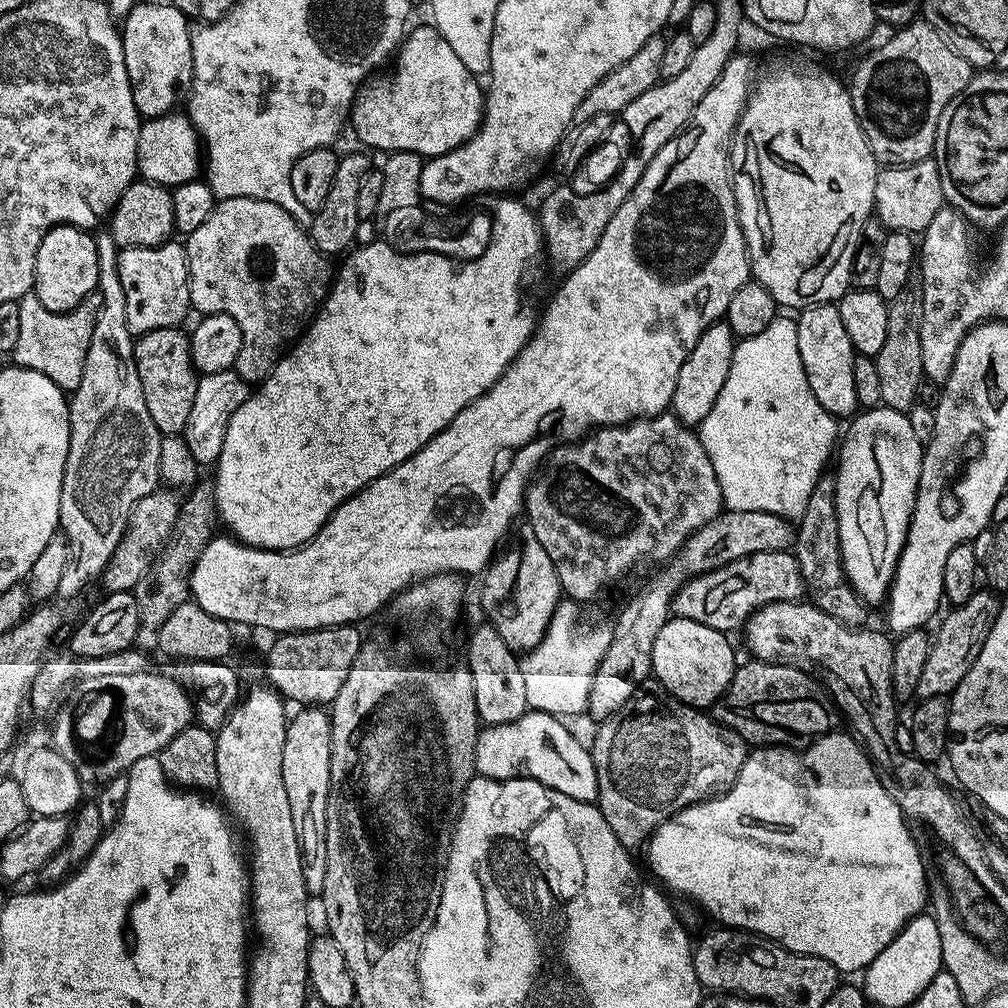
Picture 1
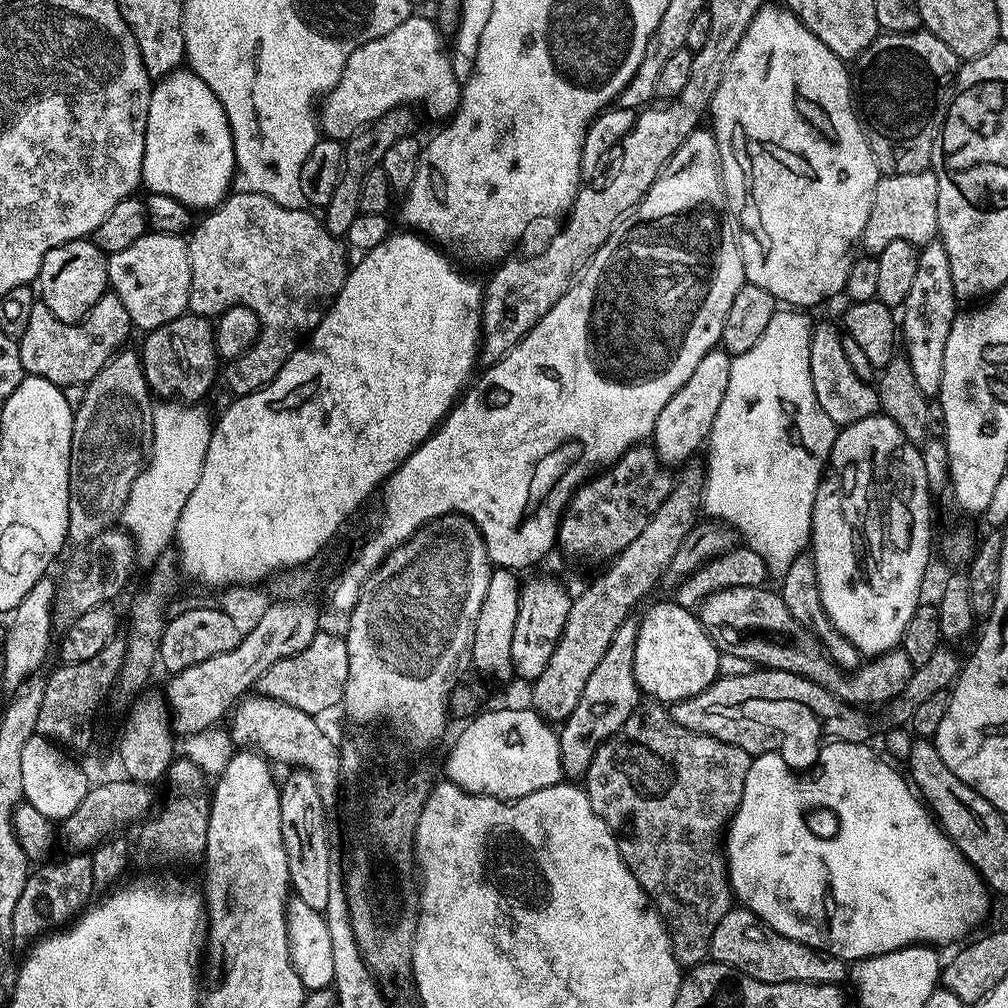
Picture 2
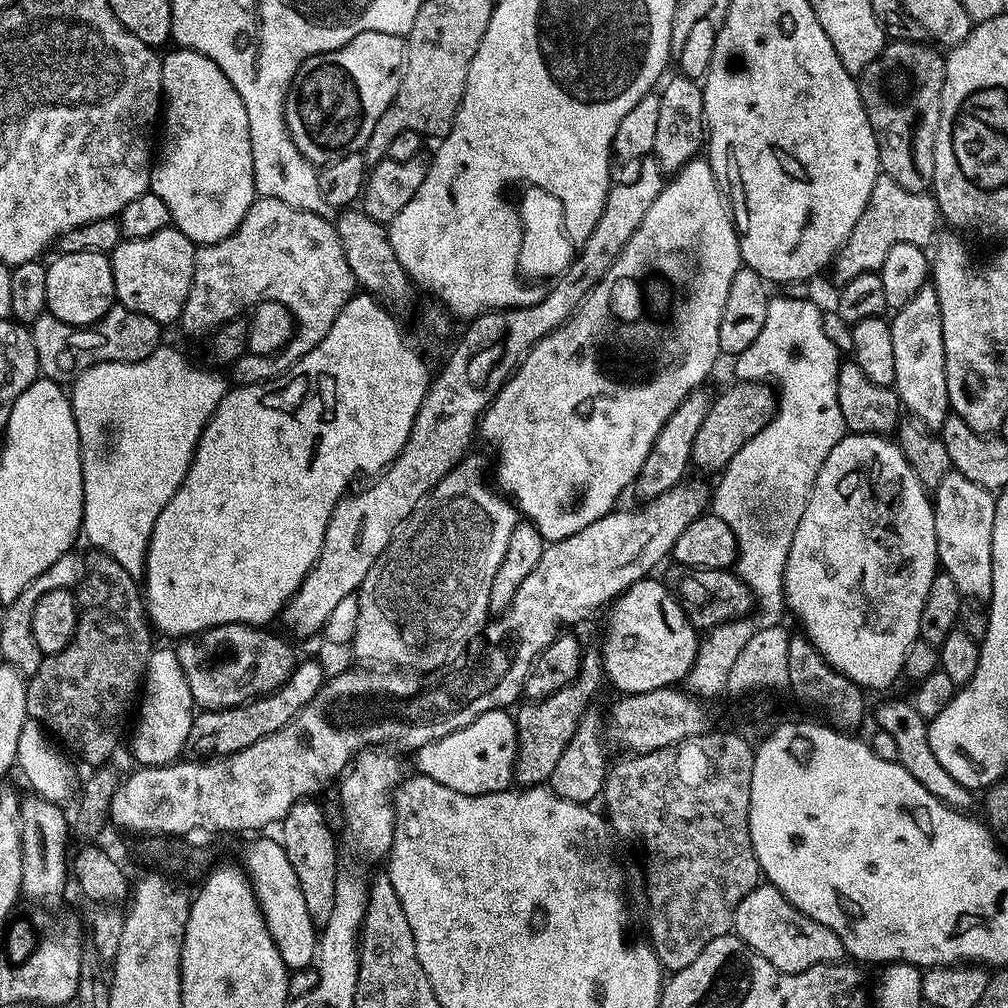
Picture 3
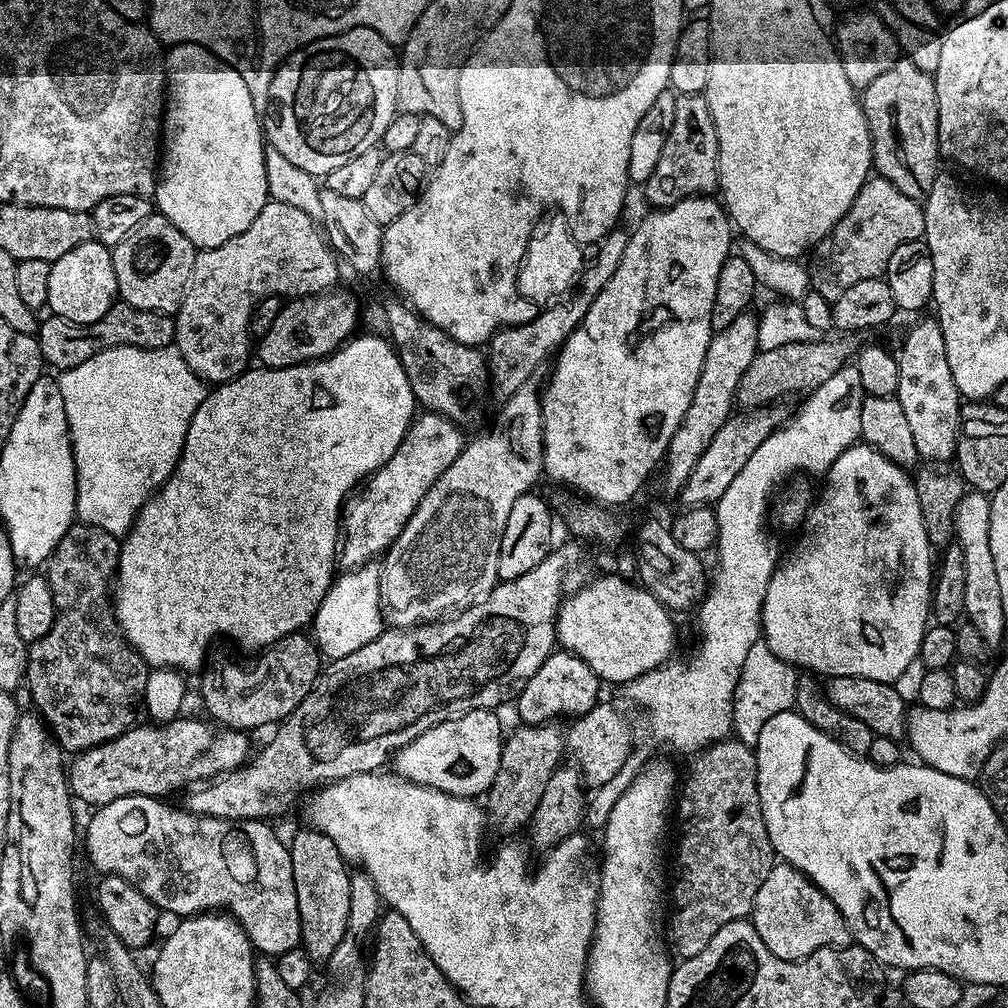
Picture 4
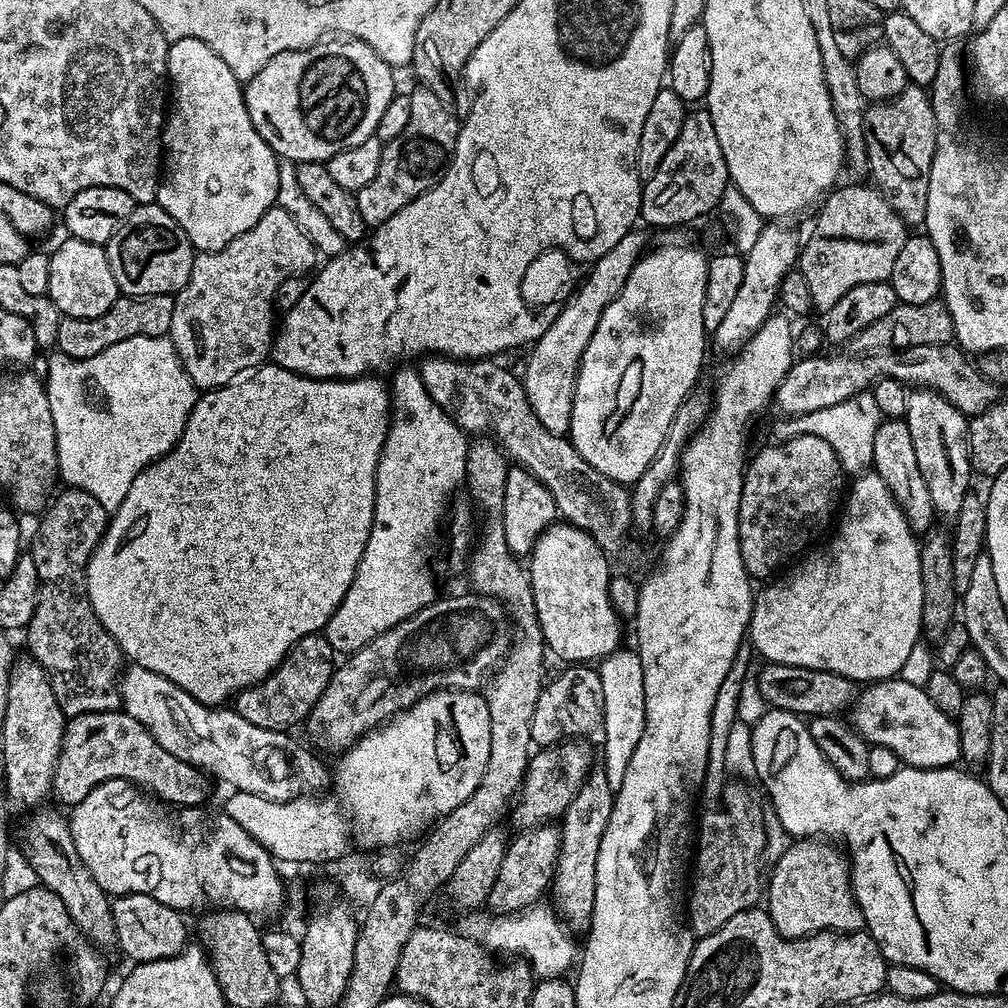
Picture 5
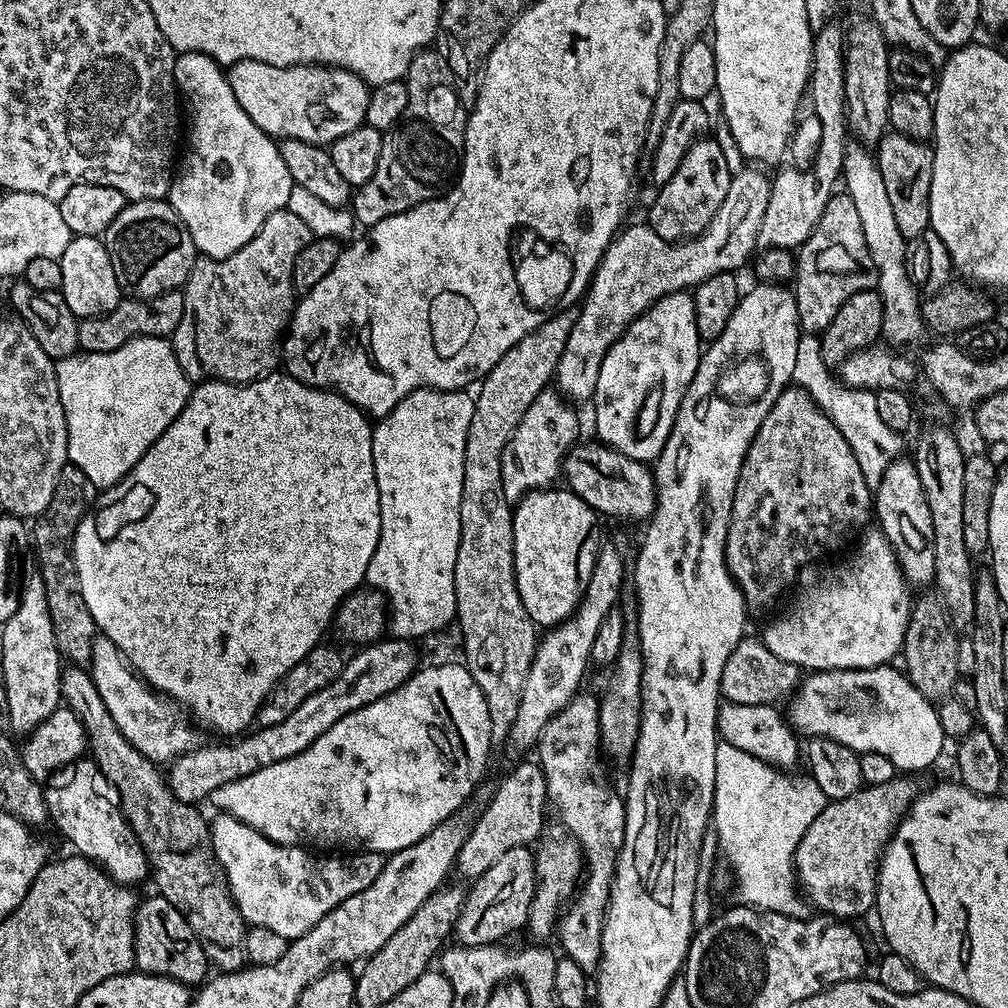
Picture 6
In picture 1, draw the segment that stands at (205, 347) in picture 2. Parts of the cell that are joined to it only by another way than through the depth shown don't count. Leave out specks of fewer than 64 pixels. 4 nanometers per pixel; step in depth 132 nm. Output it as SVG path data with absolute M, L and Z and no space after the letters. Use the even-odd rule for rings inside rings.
M179 327L150 330L137 335L132 346L132 358L138 370L138 382L142 382L142 398L146 398L150 418L164 436L180 436L185 431L198 383L198 373L196 367L192 365L192 341L187 331L180 331Z

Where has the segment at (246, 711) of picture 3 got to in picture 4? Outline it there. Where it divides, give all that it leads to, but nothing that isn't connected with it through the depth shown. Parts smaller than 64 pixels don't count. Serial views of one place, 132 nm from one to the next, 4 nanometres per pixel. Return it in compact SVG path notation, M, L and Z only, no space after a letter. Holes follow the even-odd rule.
M177 718L159 726L144 722L127 728L116 739L77 753L68 768L69 791L79 803L82 801L90 808L106 805L118 797L168 798L179 788L211 782L226 772L233 772L249 759L247 731L220 727L207 719L184 719Z

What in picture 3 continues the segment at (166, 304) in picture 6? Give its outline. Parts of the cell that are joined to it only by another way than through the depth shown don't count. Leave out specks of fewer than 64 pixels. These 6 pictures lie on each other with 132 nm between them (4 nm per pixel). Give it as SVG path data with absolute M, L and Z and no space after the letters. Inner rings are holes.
M119 302L113 303L112 309L94 324L87 326L67 324L57 316L45 314L30 325L30 331L34 350L38 354L39 375L57 382L71 381L90 366L102 362L138 362L142 358L150 358L150 354L154 354L154 350L161 347L162 344L162 340L160 340L162 325L157 320L146 318L146 314L138 314L138 310L130 310Z

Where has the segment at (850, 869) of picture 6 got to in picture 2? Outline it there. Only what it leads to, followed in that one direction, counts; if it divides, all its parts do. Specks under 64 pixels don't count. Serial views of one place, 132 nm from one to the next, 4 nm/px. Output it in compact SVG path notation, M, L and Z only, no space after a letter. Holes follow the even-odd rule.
M734 906L724 915L722 922L718 922L718 930L714 930L711 957L771 984L778 982L840 984L843 976L845 979L849 975L849 965L836 956L798 940L788 940L783 935L772 934L769 940L760 941L764 931L766 928L759 916L754 915L749 908Z

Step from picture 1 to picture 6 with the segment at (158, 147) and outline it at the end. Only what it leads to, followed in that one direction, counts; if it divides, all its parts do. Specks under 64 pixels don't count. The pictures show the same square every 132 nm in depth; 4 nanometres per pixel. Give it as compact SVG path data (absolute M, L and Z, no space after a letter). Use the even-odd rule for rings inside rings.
M181 52L176 57L172 73L186 113L186 143L172 184L168 187L166 200L172 205L178 218L182 218L186 230L190 230L190 238L197 253L221 260L242 250L242 246L246 246L246 242L250 242L250 238L258 234L262 222L266 222L270 214L289 207L288 199L294 193L294 185L290 170L286 170L286 162L282 162L277 141L254 126L246 110L238 106L238 98L234 98L225 69L221 65L201 52Z

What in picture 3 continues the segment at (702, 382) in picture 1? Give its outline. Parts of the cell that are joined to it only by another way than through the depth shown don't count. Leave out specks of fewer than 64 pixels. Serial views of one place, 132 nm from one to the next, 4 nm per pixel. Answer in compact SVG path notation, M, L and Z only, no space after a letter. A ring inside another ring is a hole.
M704 390L691 392L663 424L663 428L659 431L658 438L655 439L654 446L651 447L650 454L646 456L632 487L632 494L635 494L639 503L653 500L658 494L665 493L666 490L672 489L685 479L687 475L685 472L691 465L693 440L697 437L698 429L702 426L712 401L713 397L709 394L707 396Z

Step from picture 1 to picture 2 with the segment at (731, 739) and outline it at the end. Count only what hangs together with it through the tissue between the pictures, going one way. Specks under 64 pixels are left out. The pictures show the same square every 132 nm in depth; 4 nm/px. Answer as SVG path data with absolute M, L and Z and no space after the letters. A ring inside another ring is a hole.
M652 707L656 708L644 713L640 710L633 712L630 718L626 718L624 725L596 751L594 762L588 767L586 791L594 814L598 814L598 818L602 818L602 822L606 822L608 829L616 836L616 845L630 870L630 874L634 874L634 878L638 878L642 890L652 901L653 908L660 913L664 923L668 925L674 958L681 966L695 966L705 963L712 946L714 930L718 930L718 922L722 922L724 915L734 907L734 893L732 883L728 881L728 861L722 851L722 837L725 835L728 825L732 822L732 815L735 814L742 802L742 794L746 786L746 774L750 770L753 757L749 756L746 750L742 750L730 742L722 742L716 736L707 736L706 734L686 730L681 724L676 723L665 709L664 712L660 709L663 707Z

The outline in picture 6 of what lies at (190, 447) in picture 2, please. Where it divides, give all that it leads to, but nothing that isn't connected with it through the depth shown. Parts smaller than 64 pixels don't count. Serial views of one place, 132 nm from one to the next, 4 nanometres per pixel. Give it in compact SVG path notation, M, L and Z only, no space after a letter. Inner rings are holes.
M139 336L118 350L67 356L56 361L56 377L68 427L68 463L82 470L97 490L112 488L139 462L170 422L182 414L194 387L178 362L171 339L163 336Z

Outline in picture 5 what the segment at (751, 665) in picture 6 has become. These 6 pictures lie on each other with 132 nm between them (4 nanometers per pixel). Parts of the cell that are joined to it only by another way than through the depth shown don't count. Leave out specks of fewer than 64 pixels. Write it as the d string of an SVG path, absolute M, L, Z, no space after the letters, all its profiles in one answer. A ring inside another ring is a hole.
M765 663L763 667L760 676L758 675L758 683L764 699L772 708L795 712L801 718L843 713L843 708L844 711L851 709L858 695L858 688L853 680L830 670L770 663Z

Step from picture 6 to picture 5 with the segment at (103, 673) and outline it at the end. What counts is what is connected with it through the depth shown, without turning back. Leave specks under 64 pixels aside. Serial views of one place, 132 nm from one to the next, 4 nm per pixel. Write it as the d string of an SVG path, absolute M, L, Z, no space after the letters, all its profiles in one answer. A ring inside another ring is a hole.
M129 663L121 671L119 686L122 711L142 722L142 726L154 734L162 750L170 750L174 758L182 758L182 762L190 762L190 766L207 772L209 777L229 784L229 789L258 794L271 800L292 800L295 796L329 787L329 765L327 768L310 749L303 748L294 737L288 736L292 734L287 731L254 726L254 722L246 722L246 718L242 718L242 714L238 714L232 706L209 706L198 702L186 690L182 690L182 686L170 682L170 678L162 678L162 674L154 674L154 670L146 670L146 666Z

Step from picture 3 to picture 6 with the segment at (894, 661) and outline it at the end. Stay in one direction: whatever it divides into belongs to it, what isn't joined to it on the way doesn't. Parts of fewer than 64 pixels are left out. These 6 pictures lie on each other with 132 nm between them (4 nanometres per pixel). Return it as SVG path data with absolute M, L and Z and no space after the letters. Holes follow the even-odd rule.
M879 530L865 531L856 546L849 556L841 555L836 558L841 560L836 560L833 564L817 562L800 571L788 609L781 616L774 617L762 633L770 654L778 654L782 662L797 664L802 670L876 670L887 665L884 663L895 652L897 655L903 649L910 611L910 585L904 579L898 558L890 542Z

